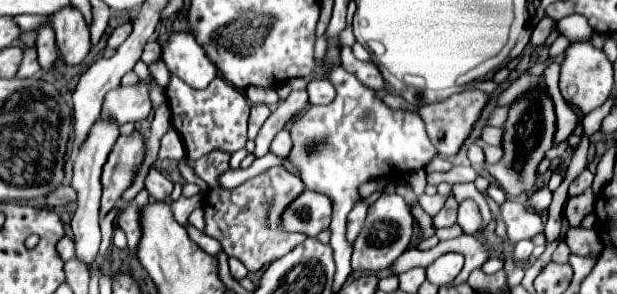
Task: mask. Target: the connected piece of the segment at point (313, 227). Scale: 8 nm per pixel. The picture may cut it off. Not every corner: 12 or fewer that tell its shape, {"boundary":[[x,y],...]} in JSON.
{"boundary":[[306,190],[282,214],[286,232],[316,236],[330,226],[332,202]]}

